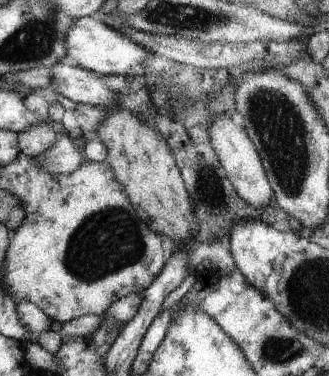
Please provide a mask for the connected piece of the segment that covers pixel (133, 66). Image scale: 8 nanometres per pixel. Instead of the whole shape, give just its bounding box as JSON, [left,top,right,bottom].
[64,16,151,78]

